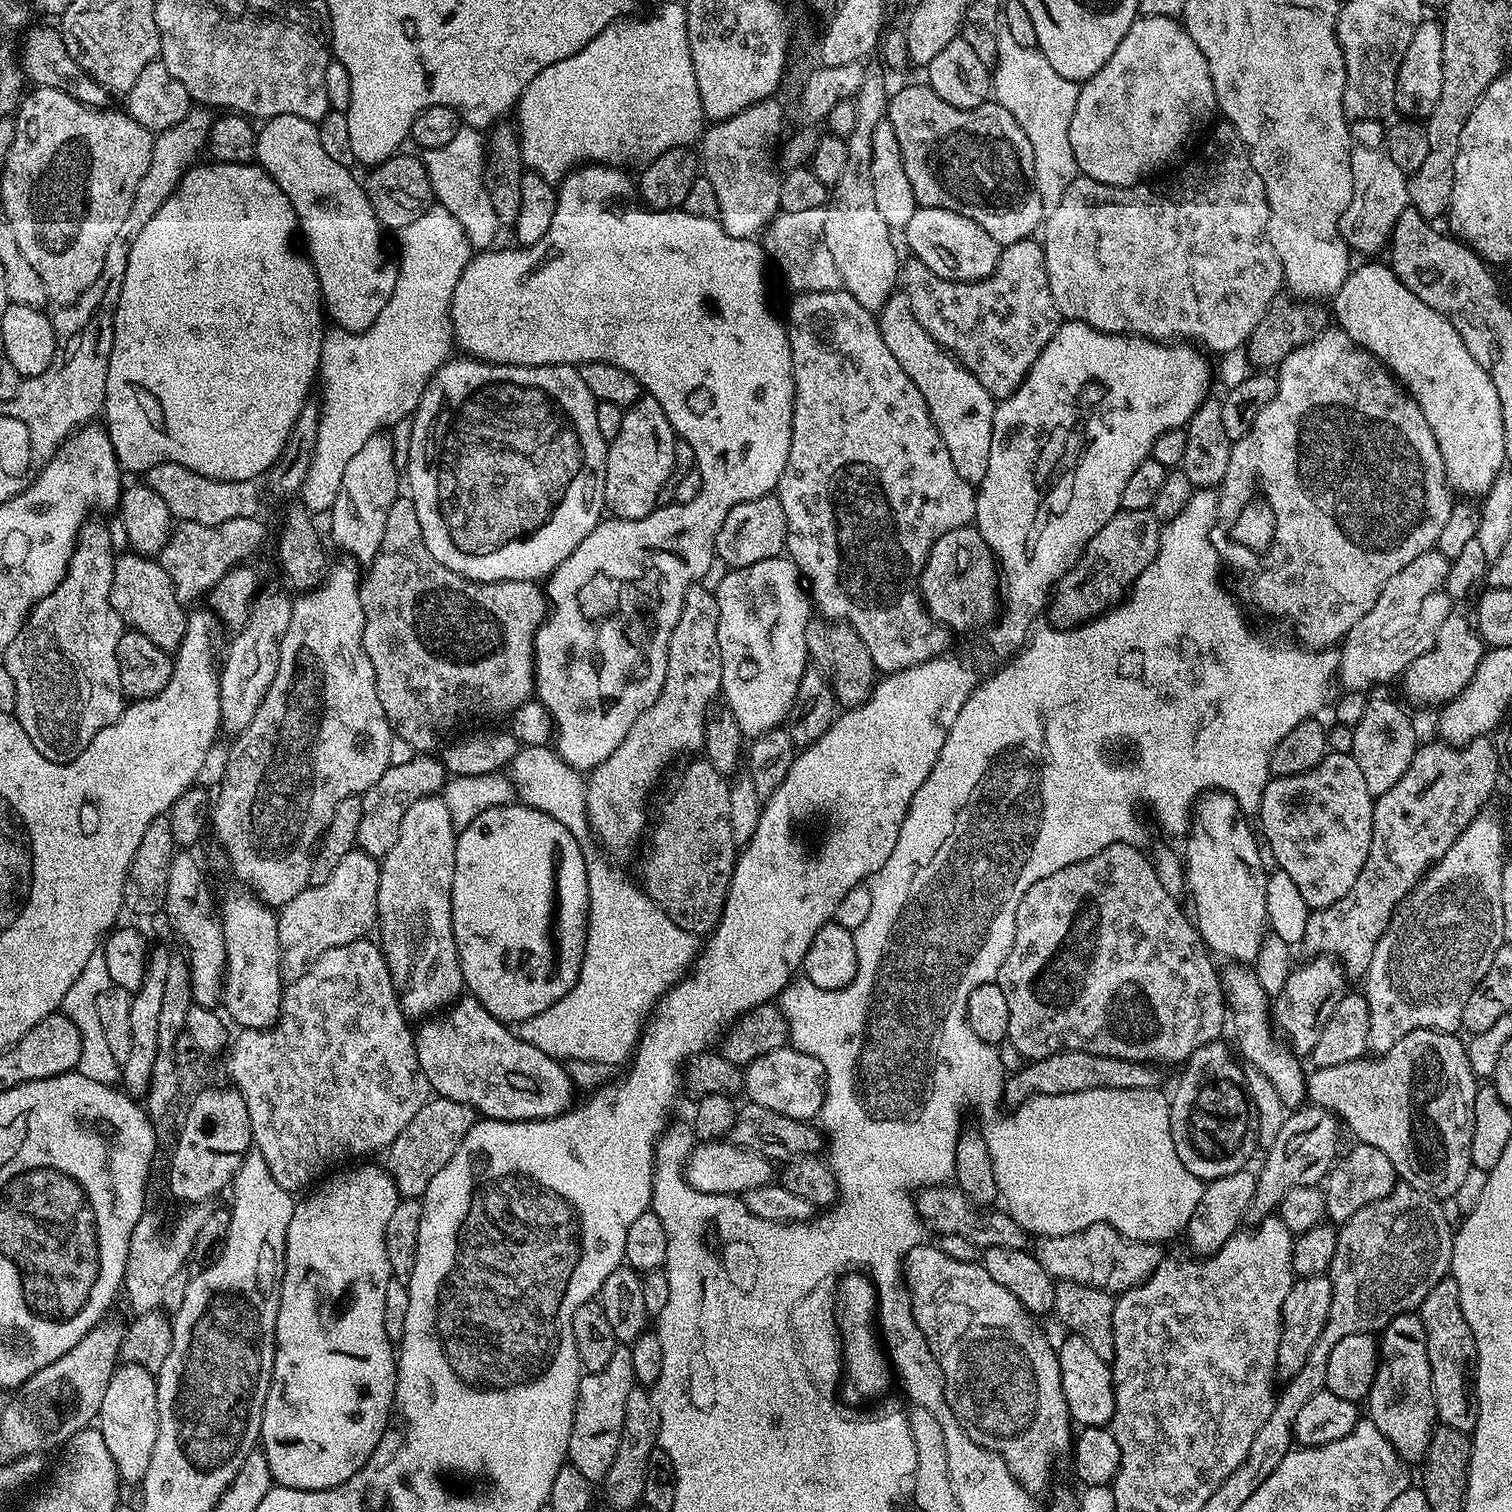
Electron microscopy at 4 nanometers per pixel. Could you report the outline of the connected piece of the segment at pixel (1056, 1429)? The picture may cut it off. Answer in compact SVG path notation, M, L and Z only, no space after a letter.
M917 1242L904 1256L902 1267L904 1269L904 1283L907 1284L908 1294L912 1298L912 1313L926 1338L926 1342L930 1346L930 1350L934 1354L934 1358L938 1362L938 1366L942 1370L946 1402L950 1406L954 1418L958 1418L958 1422L969 1440L978 1442L978 1446L998 1454L1005 1460L1012 1477L1027 1492L1039 1494L1052 1480L1052 1467L1055 1466L1056 1459L1059 1456L1067 1457L1074 1443L1074 1421L1070 1413L1068 1413L1066 1398L1062 1394L1060 1367L1058 1366L1057 1349L1054 1344L1051 1344L1044 1337L1043 1330L1036 1325L1039 1323L1034 1319L1032 1313L1025 1310L1022 1302L1018 1302L1018 1298L1014 1298L1014 1294L1010 1294L1010 1290L998 1286L998 1282L994 1282L994 1278L990 1278L990 1274L986 1274L986 1270L979 1263L954 1262L954 1258L946 1258L946 1254L942 1254L939 1246L932 1245L931 1248L930 1245L924 1244L924 1242Z

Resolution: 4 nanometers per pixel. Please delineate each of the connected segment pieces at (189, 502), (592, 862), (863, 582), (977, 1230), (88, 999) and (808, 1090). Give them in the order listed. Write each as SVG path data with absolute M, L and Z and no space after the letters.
M159 464L146 473L146 483L154 494L158 494L158 498L162 498L177 521L218 526L234 518L250 518L259 513L260 492L251 480L215 480L181 464Z
M599 847L596 848L584 848L588 883L588 933L578 982L570 994L550 1006L550 1010L542 1010L542 1014L534 1014L534 1018L526 1018L518 1025L518 1035L530 1042L530 1046L542 1050L542 1054L550 1054L550 1058L567 1062L573 1084L584 1094L591 1094L597 1088L613 1083L614 1075L608 1064L623 1065L631 1061L644 1025L648 1017L653 1015L660 997L673 984L680 983L698 955L697 937L682 930L682 926L670 922L668 915L648 897L641 885L631 884L614 865L608 864L607 858L603 856L605 853Z
M843 290L801 292L791 298L793 300L788 308L788 316L786 315L786 327L796 397L792 400L790 454L786 458L786 466L782 470L782 478L778 485L782 514L786 514L786 555L796 563L796 569L806 581L815 611L825 621L847 622L851 628L858 630L862 642L866 642L866 650L870 650L870 658L874 658L877 673L901 672L936 656L945 655L949 651L949 629L934 620L925 608L924 598L920 594L920 575L934 542L938 542L942 534L950 534L950 530L967 528L975 521L976 488L970 482L966 482L966 478L962 478L958 470L954 470L954 462L950 462L950 450L946 450L946 442L942 442L934 426L930 410L926 406L926 398L922 398L918 386L910 382L906 370L902 370L902 366L898 366L894 359L894 354L890 354L890 349L882 339L877 317L867 312L850 293Z
M955 1186L922 1188L915 1193L914 1203L921 1221L931 1231L933 1228L940 1236L962 1234L962 1238L970 1238L970 1242L974 1242L981 1250L994 1246L1002 1246L1010 1250L1029 1247L1029 1233L1025 1232L1022 1226L1018 1226L1018 1222L1014 1222L1014 1218L1009 1216L1007 1211L992 1212L996 1210L978 1206L974 1202L970 1202L970 1198L966 1198L966 1194Z
M98 950L90 954L90 962L86 962L74 986L66 990L62 1011L74 1022L74 1026L78 1026L82 1034L82 1058L78 1058L75 1071L80 1072L86 1078L91 1078L94 1082L116 1086L122 1080L122 1066L118 1058L114 1058L114 1054L110 1051L110 1046L106 1042L106 1034L102 1034L102 1021L98 1018L98 1006L96 1005L98 994L102 994L110 987L113 987L110 970L106 970L106 958L103 951Z
M785 1046L778 1050L770 1050L770 1054L762 1054L762 1058L754 1058L743 1069L743 1095L751 1103L766 1106L766 1110L774 1110L774 1114L786 1114L786 1118L794 1118L805 1122L812 1122L819 1117L820 1108L824 1105L824 1067L818 1058L805 1052L799 1052L794 1047Z

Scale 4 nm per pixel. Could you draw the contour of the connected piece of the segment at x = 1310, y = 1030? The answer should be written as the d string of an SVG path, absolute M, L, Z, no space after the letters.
M1316 954L1308 959L1312 960L1293 969L1287 978L1286 986L1272 1004L1272 1020L1275 1027L1282 1034L1287 1034L1290 1040L1289 1047L1304 1058L1311 1057L1314 1042L1318 1042L1318 1034L1322 1034L1326 1022L1330 1022L1330 1014L1334 1014L1338 1002L1342 1002L1350 988L1349 977L1335 956Z

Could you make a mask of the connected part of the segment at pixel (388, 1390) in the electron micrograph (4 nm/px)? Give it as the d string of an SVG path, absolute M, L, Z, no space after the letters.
M360 1162L357 1168L348 1168L337 1176L329 1175L324 1185L317 1192L312 1192L304 1201L296 1204L294 1214L290 1218L290 1226L286 1234L286 1250L284 1251L284 1278L280 1282L280 1309L276 1319L276 1357L270 1378L270 1390L266 1394L266 1406L262 1410L262 1426L260 1427L259 1447L270 1466L273 1481L281 1488L293 1488L303 1492L314 1490L330 1490L334 1486L342 1486L374 1454L382 1434L390 1427L390 1419L394 1412L396 1399L396 1358L394 1342L386 1334L386 1286L394 1277L390 1270L390 1258L386 1258L386 1221L389 1220L394 1206L402 1199L392 1181L392 1175L376 1164Z

